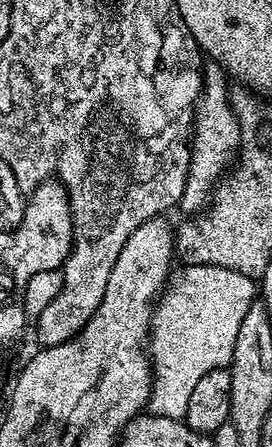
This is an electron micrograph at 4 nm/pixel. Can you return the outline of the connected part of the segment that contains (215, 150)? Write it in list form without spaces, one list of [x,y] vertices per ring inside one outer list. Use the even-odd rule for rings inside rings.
[[[211,60],[205,61],[202,69],[204,86],[200,89],[200,100],[194,107],[194,133],[190,139],[192,163],[188,169],[184,194],[178,203],[179,209],[184,209],[188,216],[205,209],[218,179],[225,173],[224,165],[227,164],[228,157],[231,154],[233,157],[234,152],[239,151],[242,145],[240,119],[236,117],[236,111],[232,108],[230,90],[228,94],[228,85],[230,85],[228,75],[217,62]]]

